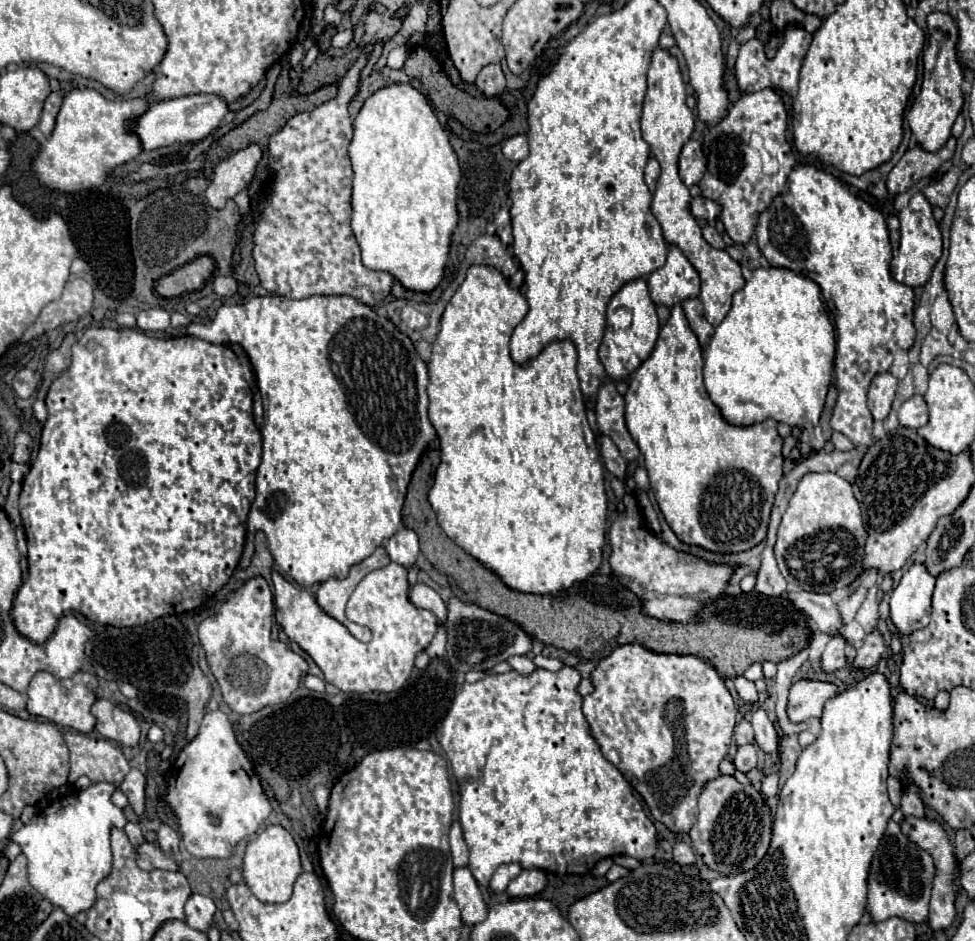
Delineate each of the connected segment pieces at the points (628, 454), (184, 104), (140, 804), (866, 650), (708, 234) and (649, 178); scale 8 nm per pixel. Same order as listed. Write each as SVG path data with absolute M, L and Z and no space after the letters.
M611 382L599 388L597 400L595 400L595 412L597 412L599 432L603 436L609 436L615 442L615 446L619 448L625 460L635 460L639 456L639 448L625 426L625 418L623 418L625 400Z
M195 94L183 96L175 100L165 100L153 104L137 122L131 124L133 132L141 138L143 150L155 150L163 146L171 146L175 142L199 142L209 136L215 128L221 126L221 120L227 116L229 104L217 94Z
M131 768L131 772L119 784L119 790L129 798L131 808L137 814L143 814L143 810L145 810L145 776L137 768Z
M875 630L875 632L867 634L863 646L857 648L857 656L855 656L853 666L855 668L873 668L879 662L879 658L883 656L883 652L885 652L883 636Z
M705 226L705 228L703 228L703 238L705 238L713 248L725 248L721 236L717 234L717 230L715 230L713 226Z
M649 158L649 162L647 162L647 168L645 168L645 184L649 186L649 190L651 190L651 192L655 190L655 184L657 184L659 172L661 172L661 168L659 168L659 162L657 162L655 158Z

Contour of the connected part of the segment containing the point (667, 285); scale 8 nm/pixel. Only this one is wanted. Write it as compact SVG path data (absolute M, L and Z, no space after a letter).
M671 244L665 266L655 270L649 276L647 284L651 300L655 304L665 304L671 308L673 304L679 304L685 298L699 296L701 278L693 264L687 260L687 256Z

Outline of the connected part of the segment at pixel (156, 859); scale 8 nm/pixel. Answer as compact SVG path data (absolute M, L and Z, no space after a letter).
M143 842L139 846L137 864L141 870L155 870L155 868L171 870L171 872L179 870L179 864L173 858L169 858L157 844L149 844L149 842Z

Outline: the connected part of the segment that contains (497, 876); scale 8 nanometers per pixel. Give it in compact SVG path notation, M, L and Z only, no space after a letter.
M513 862L513 864L503 864L503 866L499 866L497 868L497 872L493 874L493 878L491 878L491 884L489 884L489 888L493 888L493 892L503 892L505 890L505 886L517 876L521 872L521 866L517 864L517 862Z

